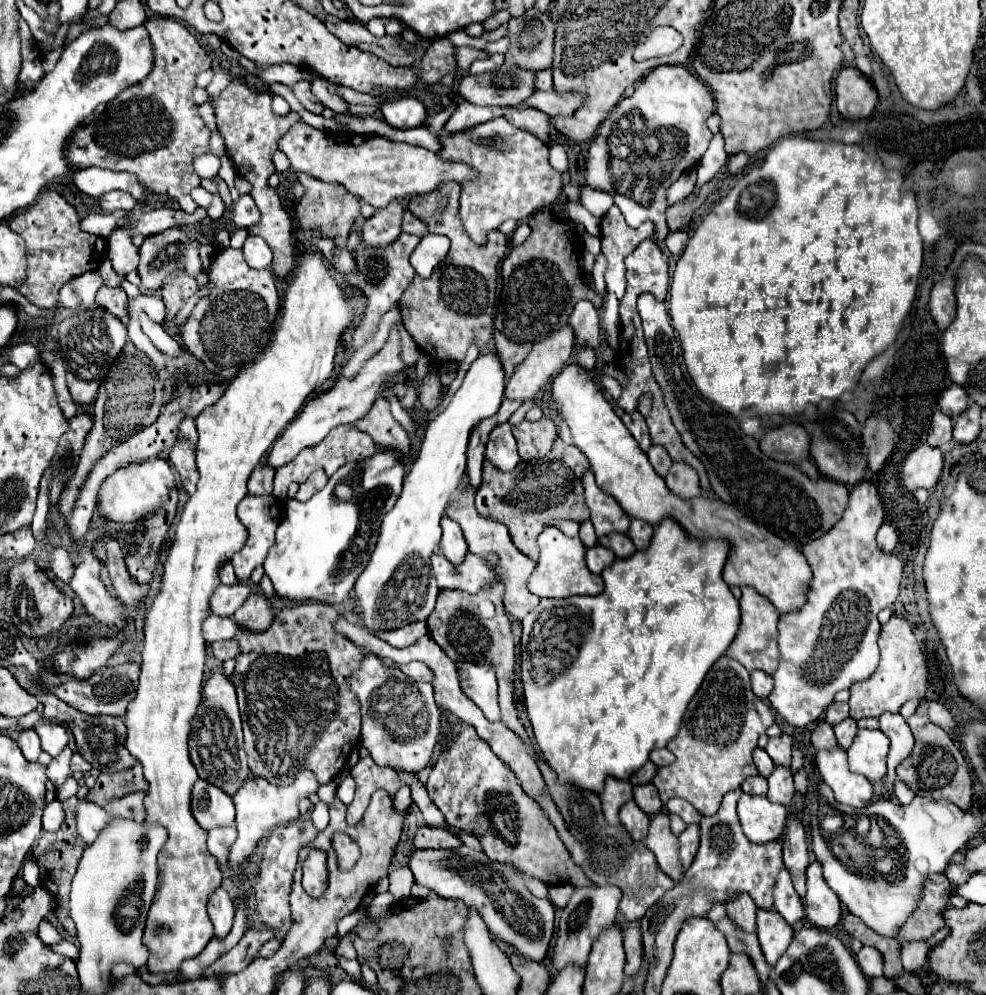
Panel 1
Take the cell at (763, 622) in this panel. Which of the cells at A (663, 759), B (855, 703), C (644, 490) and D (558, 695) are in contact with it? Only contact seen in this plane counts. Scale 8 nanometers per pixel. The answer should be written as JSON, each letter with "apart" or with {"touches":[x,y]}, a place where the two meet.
{"A":"apart","B":"apart","C":{"touches":[764,596]},"D":{"touches":[737,627]}}

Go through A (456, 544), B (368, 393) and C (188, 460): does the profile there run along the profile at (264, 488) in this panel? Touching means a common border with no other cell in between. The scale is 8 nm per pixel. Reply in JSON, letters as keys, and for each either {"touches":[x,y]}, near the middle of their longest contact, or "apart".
{"A":"apart","B":{"touches":[268,464]},"C":"apart"}

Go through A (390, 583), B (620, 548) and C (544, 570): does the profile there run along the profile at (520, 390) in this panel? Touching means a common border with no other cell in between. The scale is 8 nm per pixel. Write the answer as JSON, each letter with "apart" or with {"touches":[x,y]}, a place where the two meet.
{"A":{"touches":[504,387]},"B":"apart","C":"apart"}

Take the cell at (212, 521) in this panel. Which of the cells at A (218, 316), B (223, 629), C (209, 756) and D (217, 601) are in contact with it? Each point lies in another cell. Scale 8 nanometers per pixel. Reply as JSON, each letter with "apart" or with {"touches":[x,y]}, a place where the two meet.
{"A":{"touches":[263,347]},"B":{"touches":[202,630]},"C":{"touches":[190,732]},"D":{"touches":[209,599]}}

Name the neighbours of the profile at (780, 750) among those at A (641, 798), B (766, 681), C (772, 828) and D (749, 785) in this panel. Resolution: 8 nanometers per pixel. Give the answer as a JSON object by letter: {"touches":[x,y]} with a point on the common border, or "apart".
{"A":"apart","B":"apart","C":"apart","D":"apart"}

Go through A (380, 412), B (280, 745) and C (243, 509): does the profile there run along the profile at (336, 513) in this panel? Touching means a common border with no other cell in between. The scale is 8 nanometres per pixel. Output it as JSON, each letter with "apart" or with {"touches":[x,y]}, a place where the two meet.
{"A":{"touches":[390,449]},"B":{"touches":[312,601]},"C":{"touches":[275,533]}}

